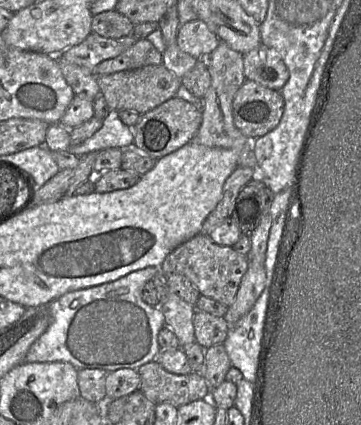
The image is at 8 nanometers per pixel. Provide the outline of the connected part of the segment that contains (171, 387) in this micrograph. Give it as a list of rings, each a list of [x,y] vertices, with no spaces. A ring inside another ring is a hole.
[[[157,360],[142,365],[137,371],[140,376],[139,390],[155,405],[170,403],[179,408],[180,406],[193,401],[208,399],[212,390],[201,374],[173,374],[166,371]]]

